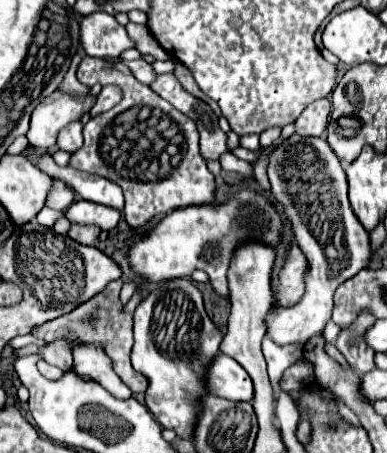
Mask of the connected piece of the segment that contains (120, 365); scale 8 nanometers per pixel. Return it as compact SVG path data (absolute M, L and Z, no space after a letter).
M122 280L110 282L100 294L96 294L88 302L80 304L70 314L60 316L60 318L54 318L54 320L48 320L42 326L36 326L36 330L32 330L32 336L40 338L44 342L56 342L56 340L62 340L62 338L64 340L70 340L72 344L92 344L92 342L98 342L102 346L102 350L106 350L106 354L112 358L114 370L122 378L122 382L134 394L138 394L138 392L144 392L146 390L146 378L142 374L138 374L132 368L132 364L130 364L132 314L124 312L124 304L120 302L120 288L122 288Z

